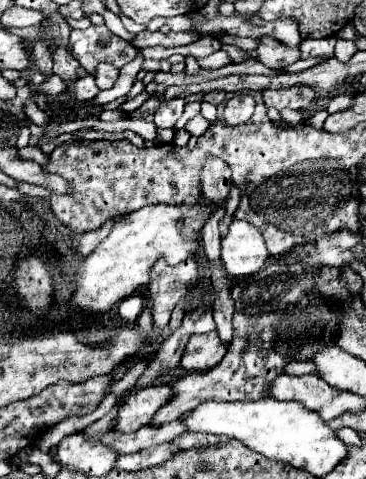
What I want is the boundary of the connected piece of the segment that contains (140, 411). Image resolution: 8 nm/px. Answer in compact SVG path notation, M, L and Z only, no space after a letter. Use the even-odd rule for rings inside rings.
M149 385L125 395L125 403L121 403L121 411L117 411L117 419L113 421L117 431L131 433L139 427L147 425L155 411L169 399L169 385Z

